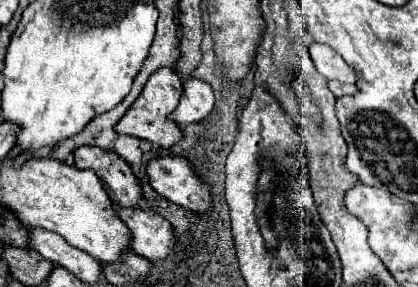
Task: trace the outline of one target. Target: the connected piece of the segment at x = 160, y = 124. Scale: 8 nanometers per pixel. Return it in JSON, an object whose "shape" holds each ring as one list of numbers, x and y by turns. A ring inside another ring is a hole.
{"shape":[[162,67,160,71,150,75,148,83,144,85,142,95,134,101,134,105,128,109,128,113,118,121,118,125,114,129,122,135,132,135,132,137,138,137,138,139,146,139,154,145,160,145,162,149,170,149,172,145,180,143,182,137,184,137,178,123,174,123,168,117,174,111,174,107,178,105,180,97,182,97,182,79,178,77,178,73,174,69]]}

